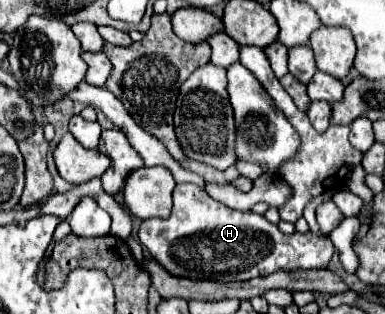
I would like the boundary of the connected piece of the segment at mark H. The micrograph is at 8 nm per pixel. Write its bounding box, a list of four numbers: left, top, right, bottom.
[139,185,333,281]

